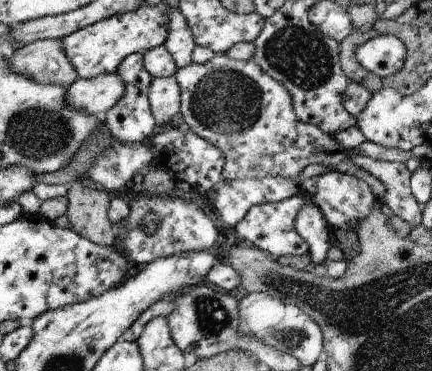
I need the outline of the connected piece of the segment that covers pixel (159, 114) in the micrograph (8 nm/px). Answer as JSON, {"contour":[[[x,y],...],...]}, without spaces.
{"contour":[[[175,76],[153,78],[149,85],[148,97],[157,125],[170,123],[179,112],[181,95]]]}

